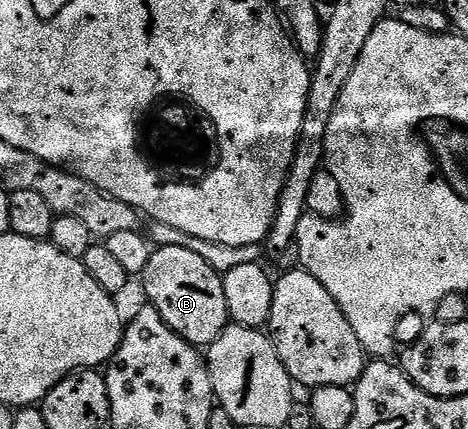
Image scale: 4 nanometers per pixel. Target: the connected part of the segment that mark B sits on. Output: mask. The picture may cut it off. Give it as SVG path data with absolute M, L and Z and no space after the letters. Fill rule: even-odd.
M174 245L157 247L139 283L145 286L148 306L157 310L175 334L198 349L208 349L230 326L222 272L203 261L198 253Z

